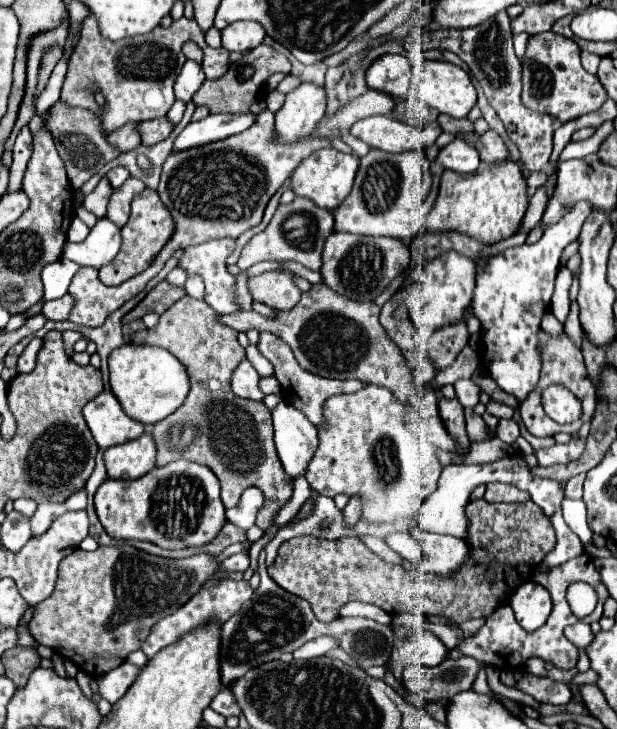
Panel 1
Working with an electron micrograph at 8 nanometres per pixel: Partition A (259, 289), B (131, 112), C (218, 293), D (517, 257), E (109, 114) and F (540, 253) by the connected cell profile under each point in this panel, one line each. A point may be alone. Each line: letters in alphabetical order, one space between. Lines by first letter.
A
B E
C
D F

